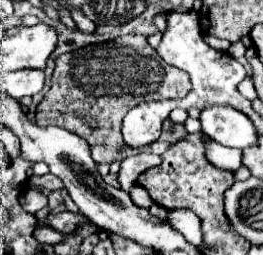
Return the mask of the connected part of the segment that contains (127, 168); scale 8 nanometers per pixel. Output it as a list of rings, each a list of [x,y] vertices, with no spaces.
[[[140,153],[134,157],[126,157],[122,161],[122,169],[118,173],[118,181],[122,185],[124,191],[132,189],[136,185],[136,179],[140,177],[140,173],[144,173],[150,167],[158,167],[162,163],[160,155],[152,155],[152,153]]]

